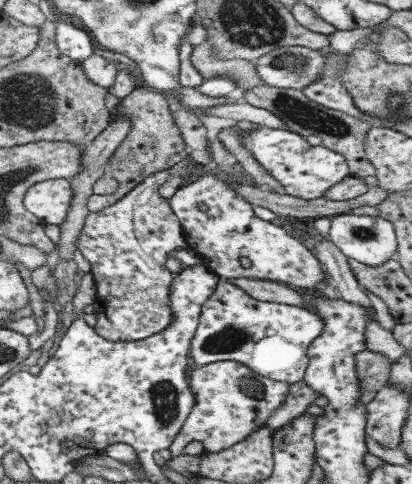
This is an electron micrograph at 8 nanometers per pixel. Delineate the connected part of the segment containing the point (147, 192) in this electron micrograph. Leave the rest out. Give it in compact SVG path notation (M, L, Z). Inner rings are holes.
M159 170L150 173L143 181L134 185L113 205L85 216L75 249L89 262L91 276L96 288L93 301L96 323L93 331L107 341L137 341L165 329L171 322L169 287L175 275L165 269L165 260L175 250L187 248L177 216L171 211L168 200L157 194L159 185L167 181L170 172Z

